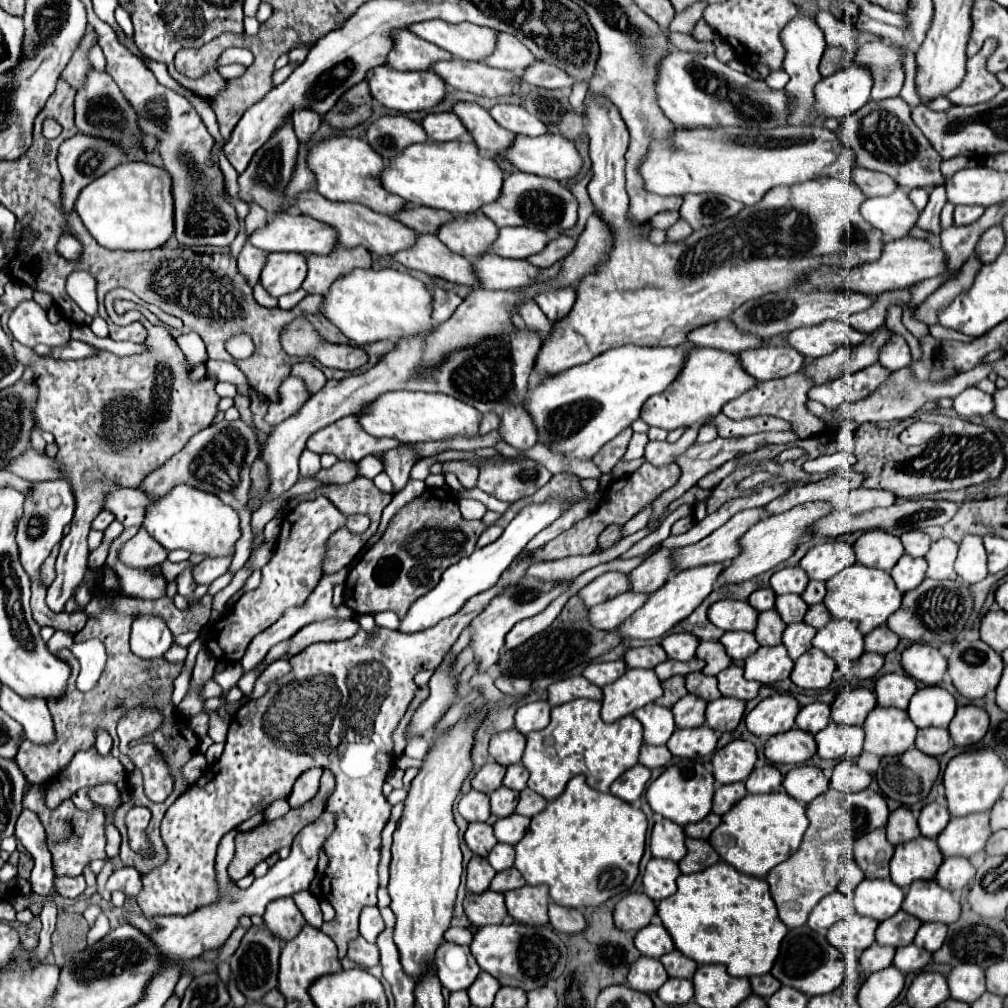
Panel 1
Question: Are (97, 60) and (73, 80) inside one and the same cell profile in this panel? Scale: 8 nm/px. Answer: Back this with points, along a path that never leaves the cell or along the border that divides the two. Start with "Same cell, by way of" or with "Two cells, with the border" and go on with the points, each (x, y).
Two cells, with the border (92, 68), (87, 53), (88, 50), (97, 42)

